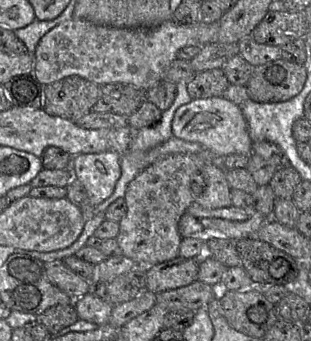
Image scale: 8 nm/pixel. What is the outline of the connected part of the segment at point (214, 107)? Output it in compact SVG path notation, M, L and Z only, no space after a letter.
M223 96L192 99L179 107L172 120L172 134L179 139L201 144L213 156L253 153L253 141L240 106Z

